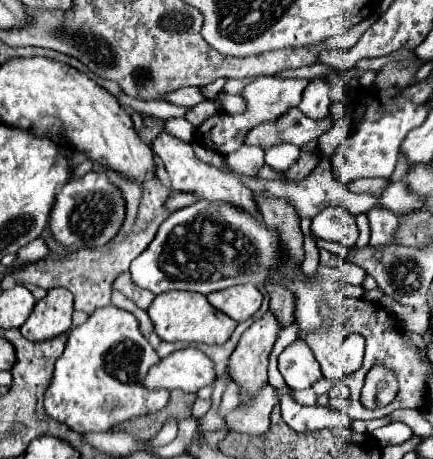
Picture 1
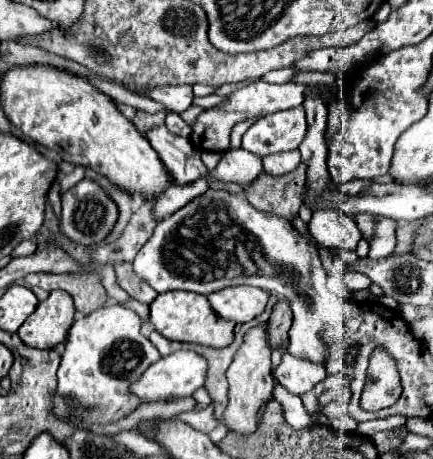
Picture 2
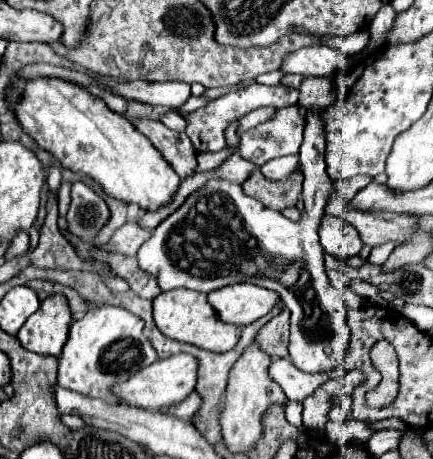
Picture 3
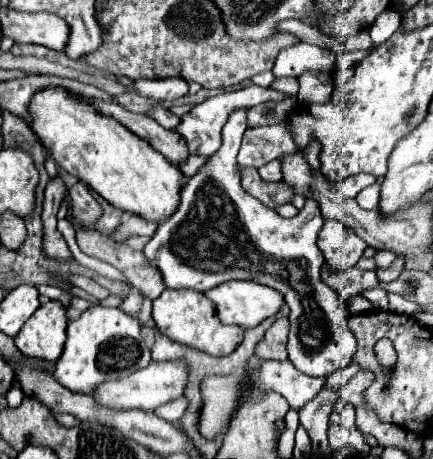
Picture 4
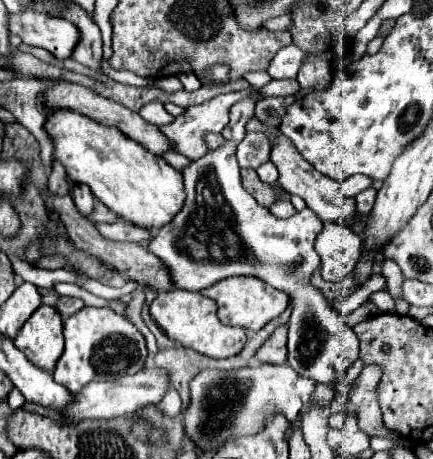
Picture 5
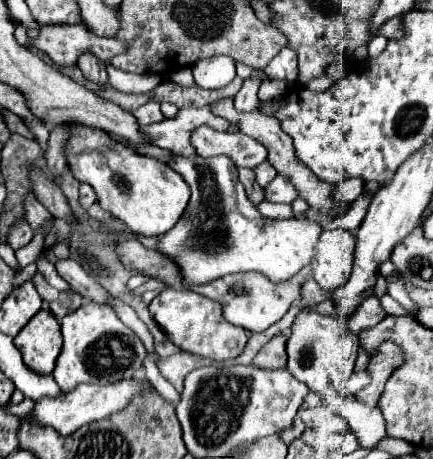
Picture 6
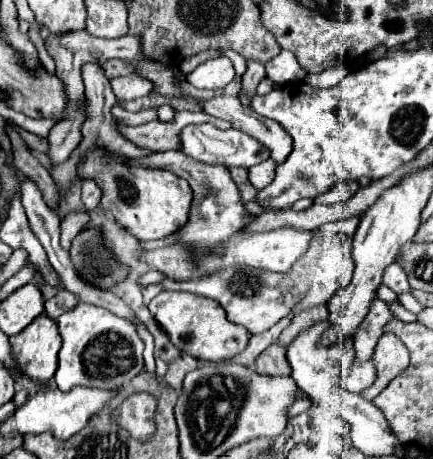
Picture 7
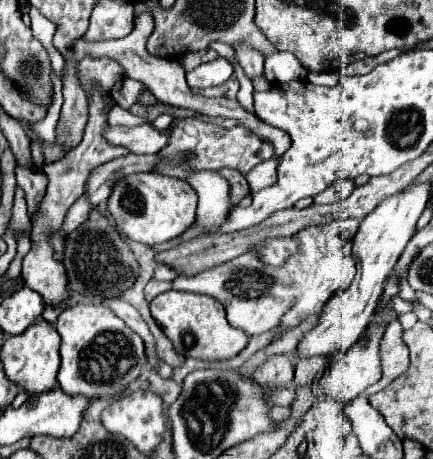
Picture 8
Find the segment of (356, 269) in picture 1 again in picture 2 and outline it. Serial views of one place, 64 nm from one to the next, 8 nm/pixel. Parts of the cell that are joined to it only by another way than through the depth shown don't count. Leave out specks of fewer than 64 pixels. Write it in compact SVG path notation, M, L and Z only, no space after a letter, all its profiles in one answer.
M354 270L346 274L344 284L346 284L350 290L368 290L368 288L370 288L370 280L368 280L362 272L354 272Z

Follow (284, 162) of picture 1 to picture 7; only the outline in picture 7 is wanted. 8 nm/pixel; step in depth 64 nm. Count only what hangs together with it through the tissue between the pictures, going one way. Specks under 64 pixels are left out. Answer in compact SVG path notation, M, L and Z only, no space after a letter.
M264 160L262 164L260 164L260 168L250 168L248 172L250 172L250 182L258 188L258 190L262 190L264 186L268 186L272 180L274 180L274 170L276 170L276 162L274 160Z

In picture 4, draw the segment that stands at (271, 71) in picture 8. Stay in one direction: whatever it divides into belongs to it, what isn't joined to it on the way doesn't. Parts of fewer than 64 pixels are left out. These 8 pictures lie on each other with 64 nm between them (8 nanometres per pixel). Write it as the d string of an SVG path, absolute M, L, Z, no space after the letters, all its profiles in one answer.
M296 44L292 48L284 48L276 64L272 68L276 78L282 76L302 76L304 72L334 72L336 70L336 54L328 48L312 46L312 44Z

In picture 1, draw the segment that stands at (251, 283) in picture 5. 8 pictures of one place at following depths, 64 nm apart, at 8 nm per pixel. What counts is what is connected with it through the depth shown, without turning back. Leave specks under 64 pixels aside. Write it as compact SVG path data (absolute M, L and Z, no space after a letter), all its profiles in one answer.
M242 284L226 288L224 292L212 292L208 294L208 300L214 308L222 310L236 322L244 322L260 308L262 294L252 284Z

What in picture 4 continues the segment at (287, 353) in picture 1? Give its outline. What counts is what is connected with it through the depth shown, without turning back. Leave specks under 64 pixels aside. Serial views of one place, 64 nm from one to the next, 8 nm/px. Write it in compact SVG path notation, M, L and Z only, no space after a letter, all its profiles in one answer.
M266 360L260 368L258 384L260 388L266 386L274 392L280 392L292 408L302 408L308 400L312 400L322 390L326 378L304 376L302 372L296 372L296 368L288 364L288 360L284 362Z

